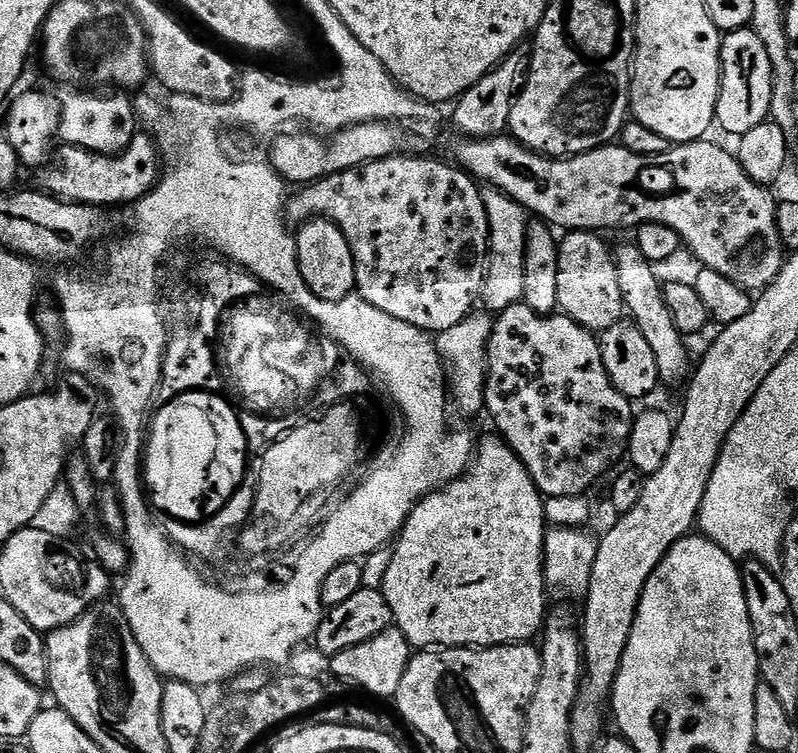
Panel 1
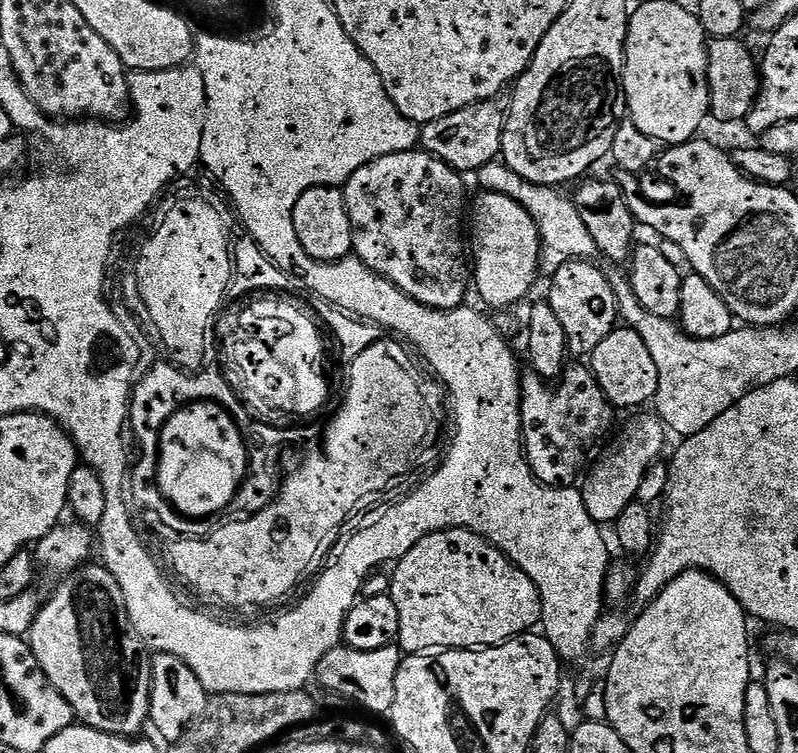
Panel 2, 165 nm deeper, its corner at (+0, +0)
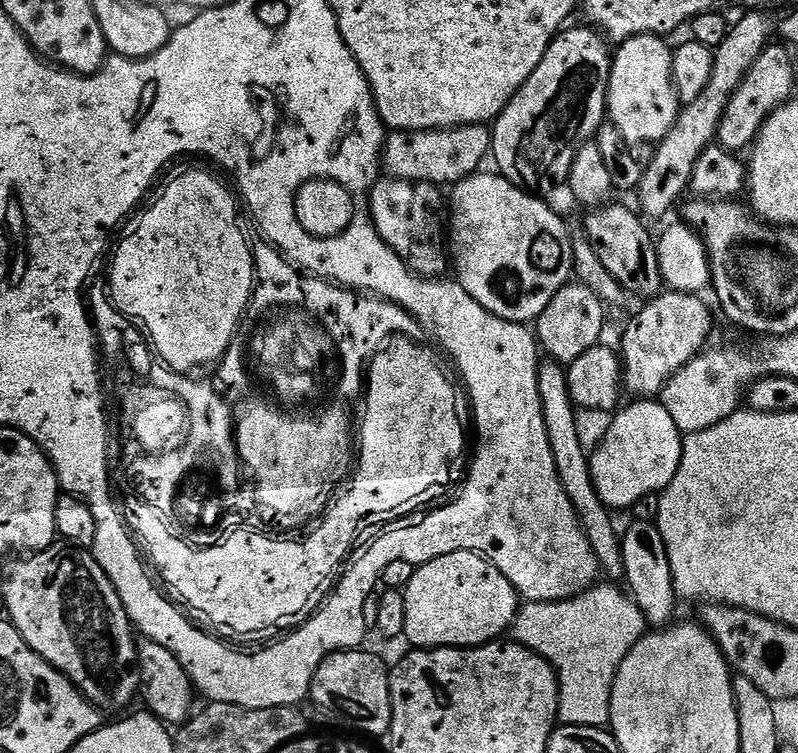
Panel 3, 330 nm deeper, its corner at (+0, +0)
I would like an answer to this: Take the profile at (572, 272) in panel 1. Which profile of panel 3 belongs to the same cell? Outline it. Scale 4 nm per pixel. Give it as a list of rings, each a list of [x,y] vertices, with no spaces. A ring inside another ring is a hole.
[[[569,282],[542,310],[542,314],[534,322],[534,335],[539,347],[557,364],[569,365],[578,362],[586,350],[597,347],[601,343],[600,335],[604,332],[604,311],[606,305],[597,294],[595,287],[583,282]]]

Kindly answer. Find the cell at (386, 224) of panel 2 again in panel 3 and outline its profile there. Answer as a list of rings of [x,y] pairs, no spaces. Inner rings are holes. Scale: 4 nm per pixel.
[[[391,178],[377,179],[367,193],[370,223],[376,227],[376,232],[402,258],[402,262],[410,271],[425,278],[440,278],[444,271],[450,268],[450,252],[446,247],[446,200],[440,197],[441,189],[435,184],[411,184],[409,180],[393,180]]]

